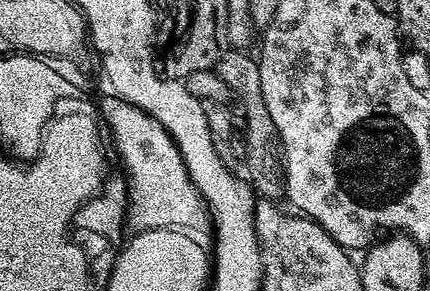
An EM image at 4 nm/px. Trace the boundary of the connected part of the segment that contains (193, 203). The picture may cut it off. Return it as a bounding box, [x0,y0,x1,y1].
[98,96,214,264]

